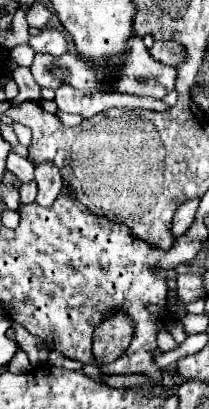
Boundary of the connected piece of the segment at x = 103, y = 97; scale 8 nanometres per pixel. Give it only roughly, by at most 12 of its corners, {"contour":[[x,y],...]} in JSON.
{"contour":[[68,84],[56,90],[62,112],[92,118],[114,106],[166,110],[156,98],[80,92]]}

